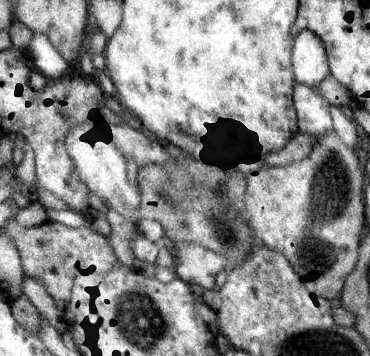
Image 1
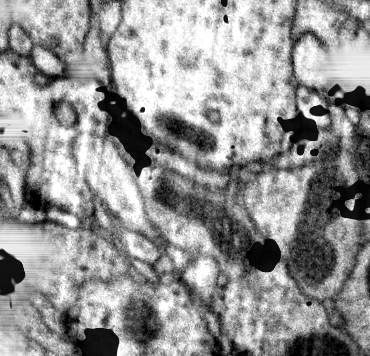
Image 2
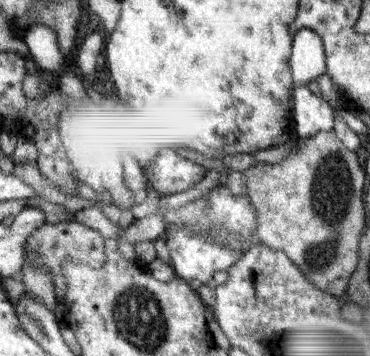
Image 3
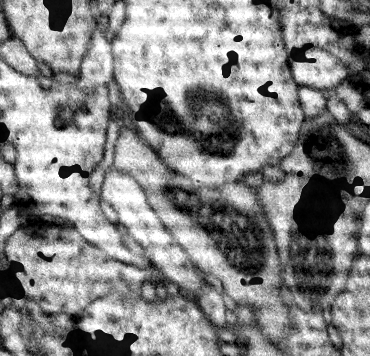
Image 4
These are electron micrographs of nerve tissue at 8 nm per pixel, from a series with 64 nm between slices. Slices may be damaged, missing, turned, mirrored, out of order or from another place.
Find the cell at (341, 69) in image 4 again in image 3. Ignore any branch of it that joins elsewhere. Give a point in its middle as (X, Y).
(308, 62)

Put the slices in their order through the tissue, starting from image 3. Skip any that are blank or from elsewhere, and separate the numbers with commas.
3, 1, 2, 4

